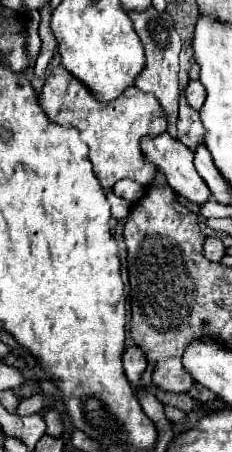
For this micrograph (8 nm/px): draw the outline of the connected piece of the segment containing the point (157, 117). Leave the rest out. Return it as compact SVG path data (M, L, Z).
M62 65L54 67L46 77L44 89L40 93L40 105L50 121L60 125L74 125L80 129L82 139L90 147L90 161L94 165L94 173L104 189L112 189L116 181L128 177L146 187L150 187L158 175L158 169L146 161L140 149L140 141L146 133L164 133L164 109L160 109L156 97L144 93L136 87L128 87L116 101L102 103L98 101L92 91L68 73Z

